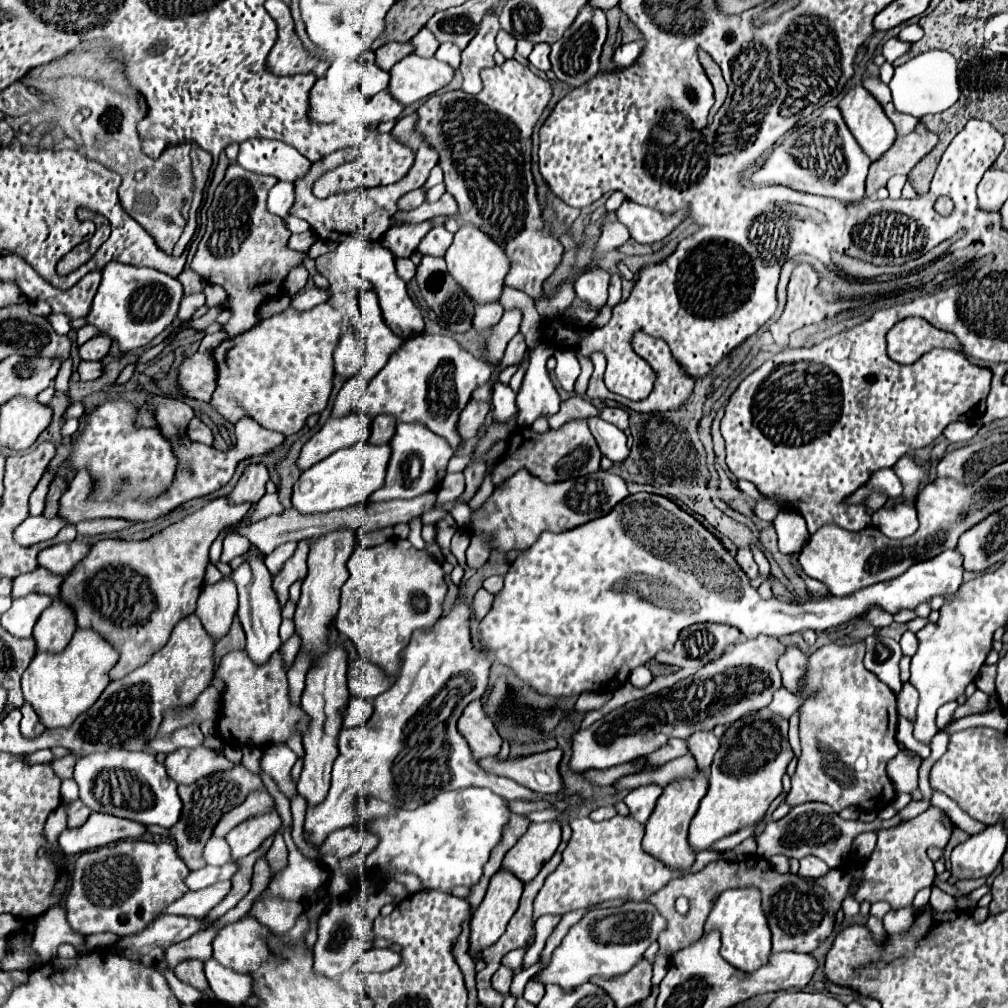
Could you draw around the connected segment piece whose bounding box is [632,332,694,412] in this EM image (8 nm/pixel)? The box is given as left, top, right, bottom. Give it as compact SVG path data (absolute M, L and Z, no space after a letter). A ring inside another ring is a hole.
M634 332L632 350L640 358L648 360L648 364L654 366L654 372L656 372L656 382L654 382L654 388L652 388L650 396L644 398L644 400L634 402L634 410L636 412L660 412L660 410L676 410L678 406L682 406L688 400L688 396L692 394L694 380L690 376L686 376L686 372L682 372L682 368L680 368L680 364L676 360L672 360L670 346L660 338L648 336L644 332Z

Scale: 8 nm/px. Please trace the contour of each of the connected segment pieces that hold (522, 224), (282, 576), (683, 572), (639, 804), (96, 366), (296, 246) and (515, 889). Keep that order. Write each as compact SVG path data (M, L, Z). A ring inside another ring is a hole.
M506 60L502 66L492 66L482 70L482 90L478 94L466 94L460 90L434 94L418 108L418 128L424 140L432 144L440 154L440 166L444 170L446 190L458 202L456 220L474 224L498 244L502 244L512 260L512 268L506 276L506 286L526 292L534 302L544 296L542 284L562 262L564 246L558 238L550 234L548 222L542 218L538 206L536 184L532 176L532 128L538 122L542 110L552 96L548 80L538 78L528 66Z
M300 540L296 552L292 554L290 560L286 560L286 564L282 566L282 570L272 578L272 588L276 592L278 598L286 598L288 596L288 588L300 580L306 578L306 556L308 556L308 540Z
M640 492L640 494L628 496L626 500L622 500L610 514L606 514L606 516L602 516L598 520L592 520L588 524L582 524L580 528L574 528L574 530L568 530L568 532L560 532L560 534L544 532L540 536L540 540L532 548L528 548L524 554L520 554L512 562L508 574L504 576L504 588L502 588L502 592L498 596L494 596L492 610L480 622L480 638L482 638L482 644L486 646L488 652L492 652L502 664L510 666L516 672L518 678L522 678L526 684L530 684L532 688L536 688L542 694L550 694L550 696L572 696L572 694L582 694L582 692L604 694L604 692L614 692L616 688L620 688L620 684L624 684L628 680L632 668L646 664L650 658L656 656L656 652L672 648L672 644L678 640L680 630L684 630L684 628L688 628L692 624L698 624L698 622L730 624L730 626L736 626L746 638L756 638L760 634L782 638L782 636L790 636L794 632L804 632L804 630L822 632L822 630L838 628L838 626L842 626L842 624L846 624L850 620L862 618L870 608L880 608L880 610L886 610L886 612L890 612L894 616L894 614L898 614L900 610L906 610L906 608L908 610L914 610L922 602L930 602L934 596L954 594L960 588L960 584L962 584L962 574L964 574L964 568L960 564L960 554L956 550L944 550L942 554L938 554L932 560L924 560L924 562L914 564L912 568L908 568L904 574L900 574L894 580L884 580L880 584L872 584L868 588L856 590L850 596L838 598L838 596L828 594L828 596L822 596L822 598L814 598L810 602L804 602L804 604L800 604L800 602L798 604L790 604L790 602L782 602L782 600L776 600L776 598L764 600L748 584L750 580L748 580L748 576L744 576L744 572L736 564L734 556L728 554L724 550L724 546L720 544L720 540L714 538L692 514L686 514L684 510L680 510L674 502L670 502L664 496L654 496L654 494Z
M660 784L640 786L640 788L632 790L632 792L624 798L624 802L628 804L628 808L630 808L632 816L634 816L634 818L638 818L640 822L644 822L644 824L646 824L646 820L650 818L652 810L654 810L654 806L656 806L658 796L662 794L662 790L664 790L664 788L662 788Z
M80 362L78 372L80 372L82 382L96 380L96 378L102 376L102 362Z
M308 230L308 232L304 232L304 234L292 236L290 242L288 242L288 248L296 250L296 252L308 252L310 246L312 246L316 240L318 240L318 236L316 236L312 230Z
M498 870L488 884L486 896L470 922L470 954L474 958L480 948L496 944L504 934L512 914L518 908L524 884L508 870Z

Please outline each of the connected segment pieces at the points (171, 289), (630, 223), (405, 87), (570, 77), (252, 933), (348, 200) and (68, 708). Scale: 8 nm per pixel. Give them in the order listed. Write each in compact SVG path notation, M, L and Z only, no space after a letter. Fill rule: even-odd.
M112 262L102 270L102 284L96 292L92 312L88 314L88 324L116 340L120 350L134 350L148 344L174 322L182 296L182 284L164 272Z
M624 200L624 204L616 210L616 216L622 224L628 226L632 238L638 244L652 244L664 240L672 230L676 230L686 220L688 210L664 216L654 208L646 208L630 200Z
M410 54L396 62L396 66L390 70L390 76L388 90L396 100L400 100L400 104L408 106L450 84L454 68L436 58Z
M586 4L582 12L578 14L578 18L574 20L574 24L564 32L564 36L552 44L550 62L552 62L552 72L556 74L556 78L576 88L584 84L586 80L590 80L592 76L596 76L596 72L600 70L598 58L600 58L604 40L606 40L606 14Z
M250 918L226 924L212 942L214 958L222 966L228 966L236 972L256 970L260 960L266 960L270 956L264 938L266 934L270 932Z
M336 150L336 152L328 154L328 156L324 156L322 160L314 162L314 164L310 166L310 170L306 172L306 176L302 176L302 178L298 178L298 180L294 182L294 186L296 186L296 200L294 200L294 206L290 208L290 214L306 220L308 224L312 224L312 230L323 240L328 240L329 238L330 241L335 242L337 240L339 243L343 239L347 240L348 237L351 236L355 238L363 236L366 240L372 240L371 235L375 230L375 222L366 225L364 229L354 229L352 225L352 204L354 204L356 196L360 194L360 190L352 190L352 192L340 194L340 196L330 196L328 200L316 200L316 196L312 194L312 184L314 184L314 180L316 180L318 176L322 176L324 172L328 172L328 170L332 170L332 168L344 164L344 162L346 162L346 150Z
M76 630L72 642L62 652L40 652L22 674L24 700L32 704L46 728L68 728L82 712L86 712L108 686L110 668L120 654L96 630Z

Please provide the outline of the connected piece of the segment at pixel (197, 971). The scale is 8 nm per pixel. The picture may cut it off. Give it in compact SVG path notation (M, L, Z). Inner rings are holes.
M182 960L180 964L174 966L174 972L180 980L192 984L194 988L198 990L206 990L208 984L206 984L206 978L204 978L204 972L202 972L202 962L200 960Z

